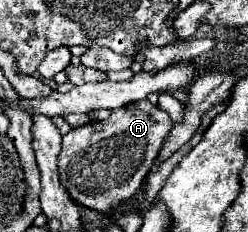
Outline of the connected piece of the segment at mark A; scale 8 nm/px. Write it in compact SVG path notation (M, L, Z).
M143 99L113 109L105 121L93 121L71 129L67 135L63 135L63 147L59 153L61 183L65 183L71 199L79 205L99 213L111 211L141 189L141 183L157 159L171 127L173 121L169 115Z

